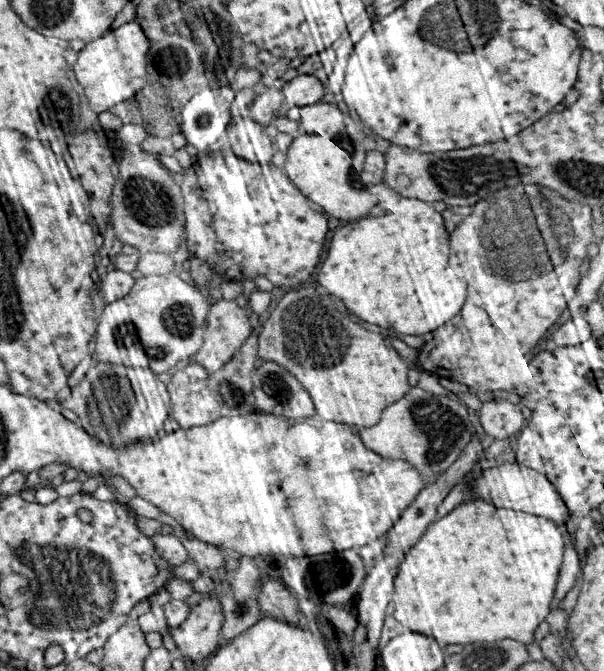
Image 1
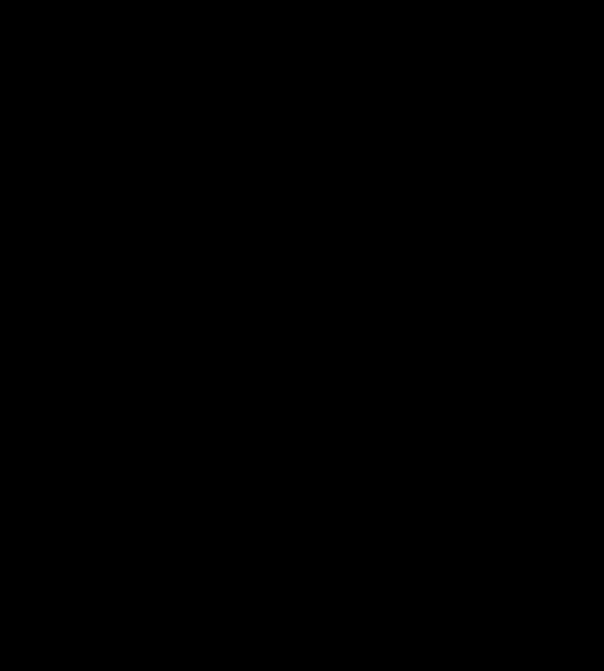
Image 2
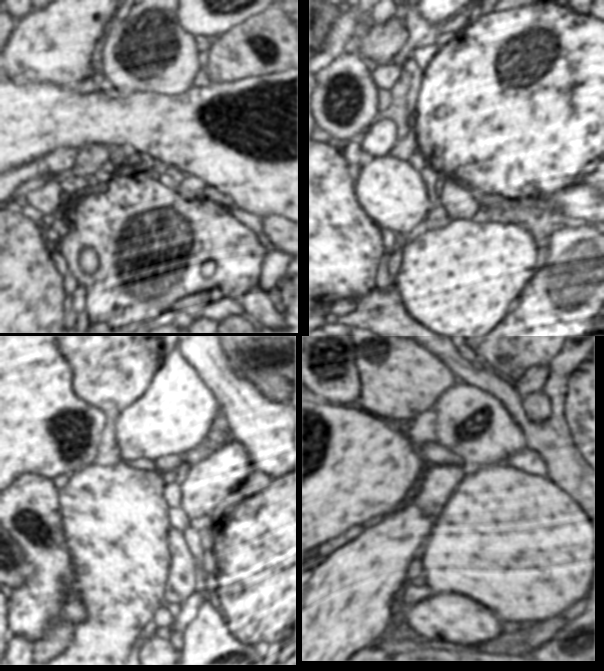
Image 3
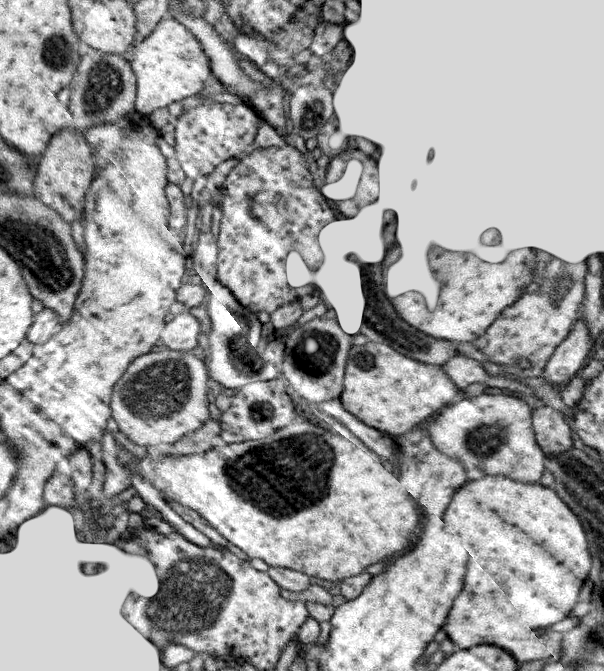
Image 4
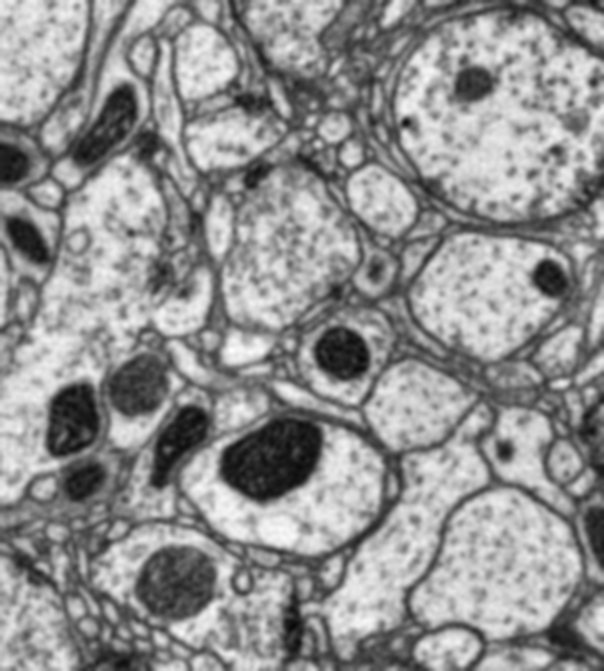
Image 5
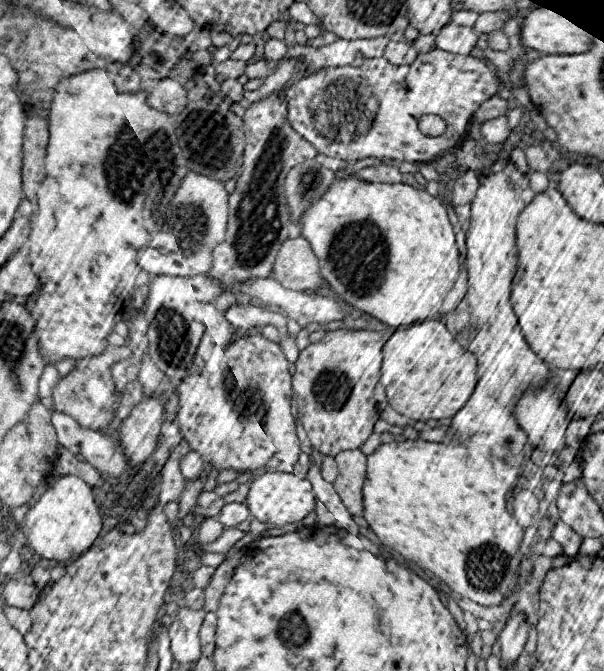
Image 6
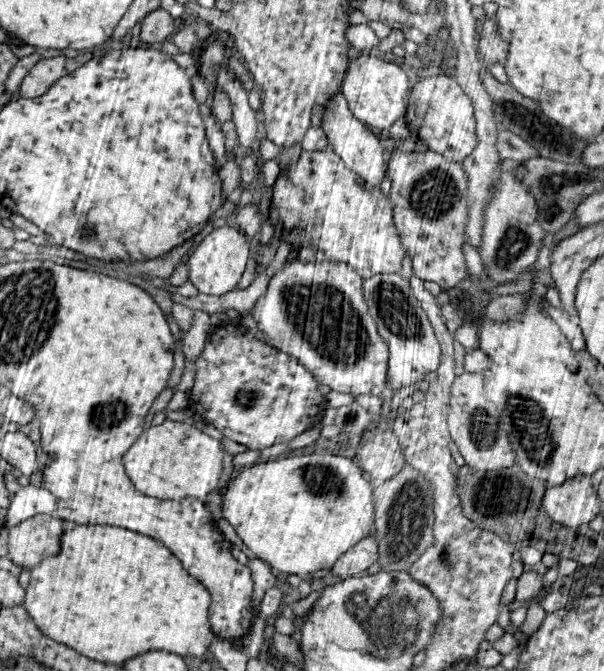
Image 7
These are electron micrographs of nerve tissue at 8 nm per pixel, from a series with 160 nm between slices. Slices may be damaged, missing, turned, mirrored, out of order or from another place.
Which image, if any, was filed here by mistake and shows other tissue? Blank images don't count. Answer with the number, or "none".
none

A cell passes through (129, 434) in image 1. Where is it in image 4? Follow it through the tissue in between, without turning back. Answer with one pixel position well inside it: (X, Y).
(162, 394)

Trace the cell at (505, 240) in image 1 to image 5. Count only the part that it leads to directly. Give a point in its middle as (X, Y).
(557, 355)

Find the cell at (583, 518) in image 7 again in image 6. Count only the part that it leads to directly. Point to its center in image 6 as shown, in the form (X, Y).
(166, 94)

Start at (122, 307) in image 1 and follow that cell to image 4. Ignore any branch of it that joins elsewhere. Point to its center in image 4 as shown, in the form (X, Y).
(239, 352)

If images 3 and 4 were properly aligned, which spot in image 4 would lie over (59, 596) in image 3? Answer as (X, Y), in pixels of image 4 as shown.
(86, 291)

